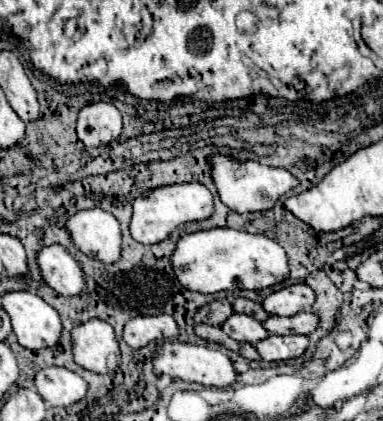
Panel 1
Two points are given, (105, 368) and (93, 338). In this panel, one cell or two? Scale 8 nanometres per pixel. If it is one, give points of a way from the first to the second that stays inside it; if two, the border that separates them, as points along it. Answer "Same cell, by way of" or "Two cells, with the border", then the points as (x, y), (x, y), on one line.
Same cell, by way of (98, 354)

